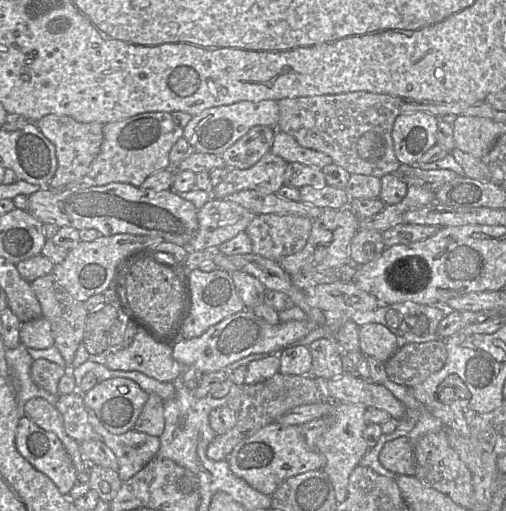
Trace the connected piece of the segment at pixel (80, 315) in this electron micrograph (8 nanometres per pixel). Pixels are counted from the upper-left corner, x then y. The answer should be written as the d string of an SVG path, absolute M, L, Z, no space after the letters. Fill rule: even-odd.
M52 273L39 277L30 284L40 303L41 316L46 318L51 324L54 346L60 351L64 358L65 366L70 367L80 343L83 342L88 311L84 303L75 299L61 286Z

